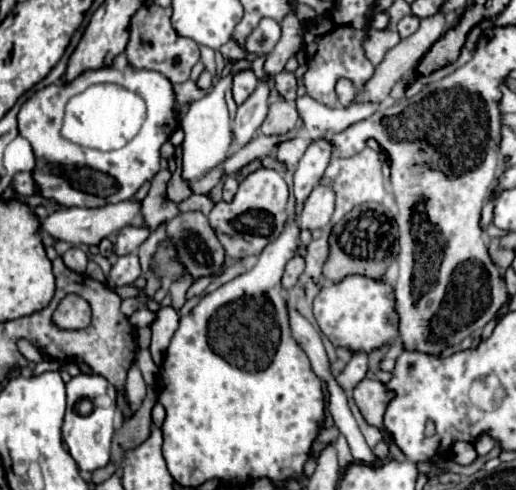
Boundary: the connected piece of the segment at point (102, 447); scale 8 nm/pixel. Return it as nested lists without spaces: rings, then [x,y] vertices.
[[[78,375],[66,383],[68,407],[62,427],[62,439],[68,453],[84,473],[104,467],[110,461],[110,441],[114,435],[114,409],[116,409],[116,389],[104,377],[98,375]]]

